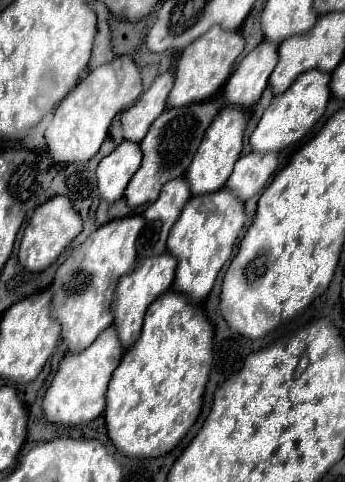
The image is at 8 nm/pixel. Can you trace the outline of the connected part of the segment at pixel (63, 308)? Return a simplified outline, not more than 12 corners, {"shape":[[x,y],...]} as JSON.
{"shape":[[142,215],[102,225],[56,271],[70,353],[112,325]]}

